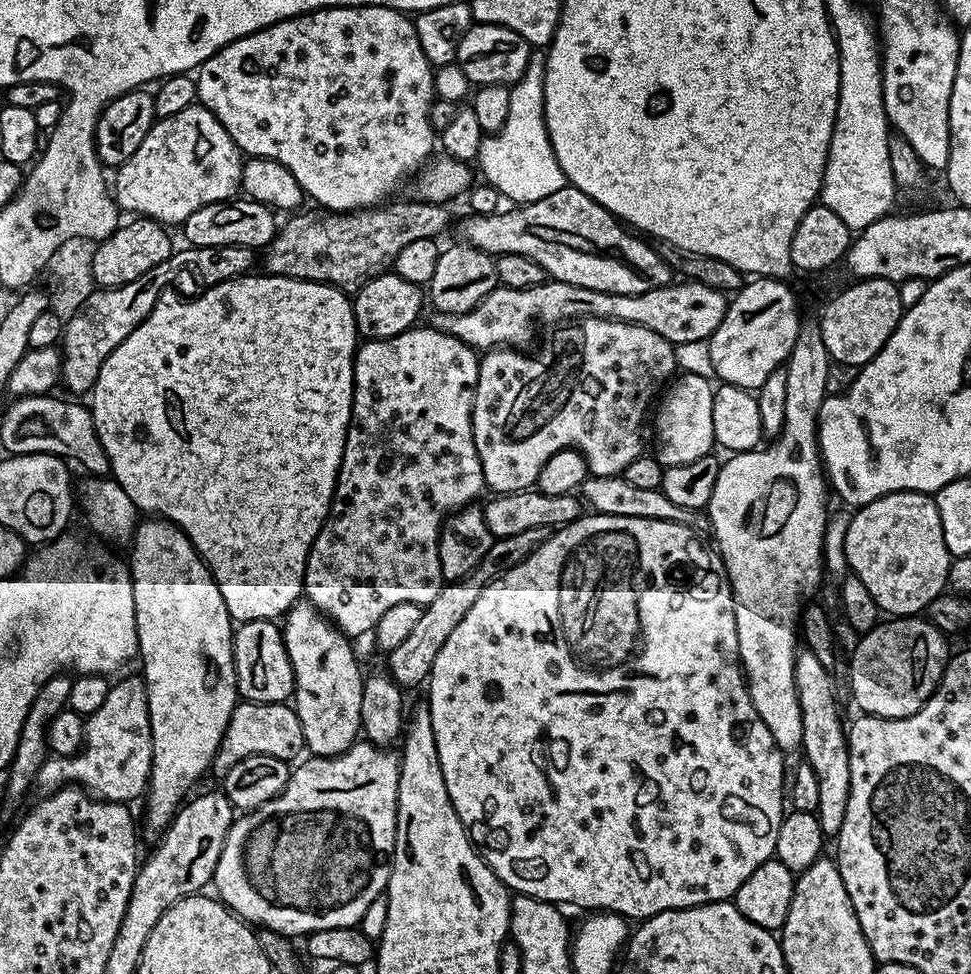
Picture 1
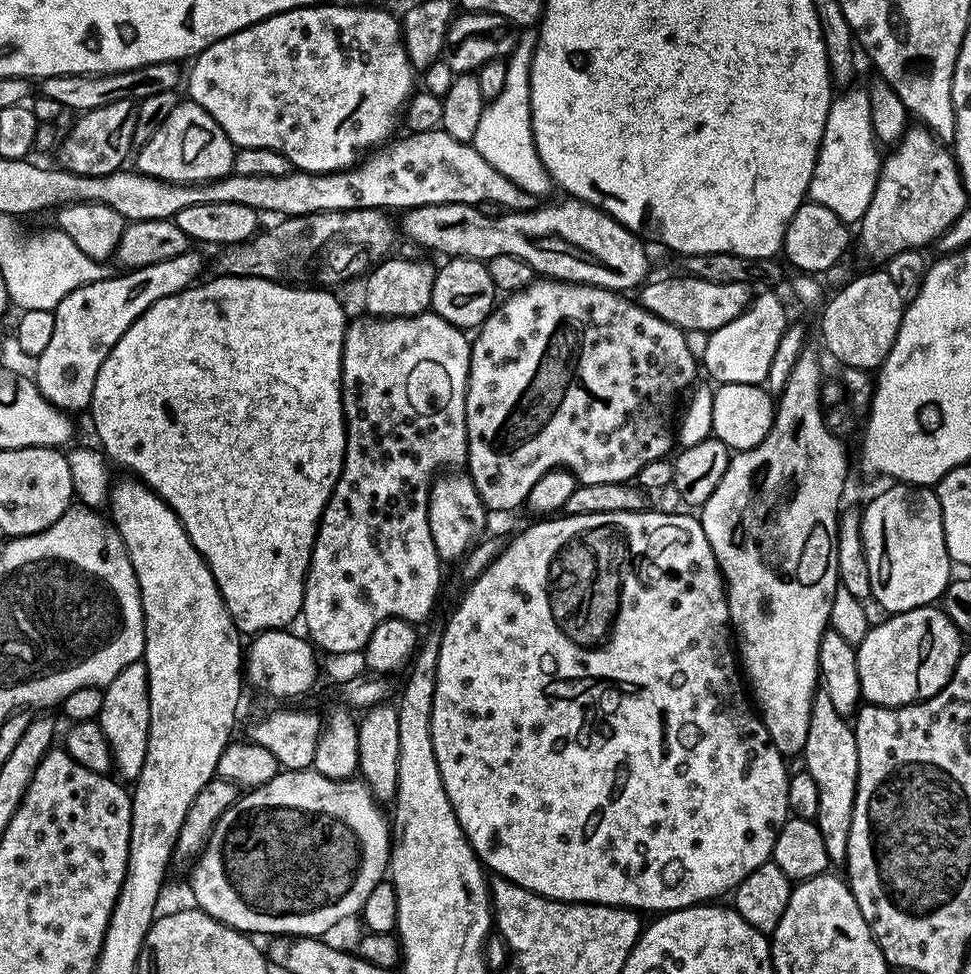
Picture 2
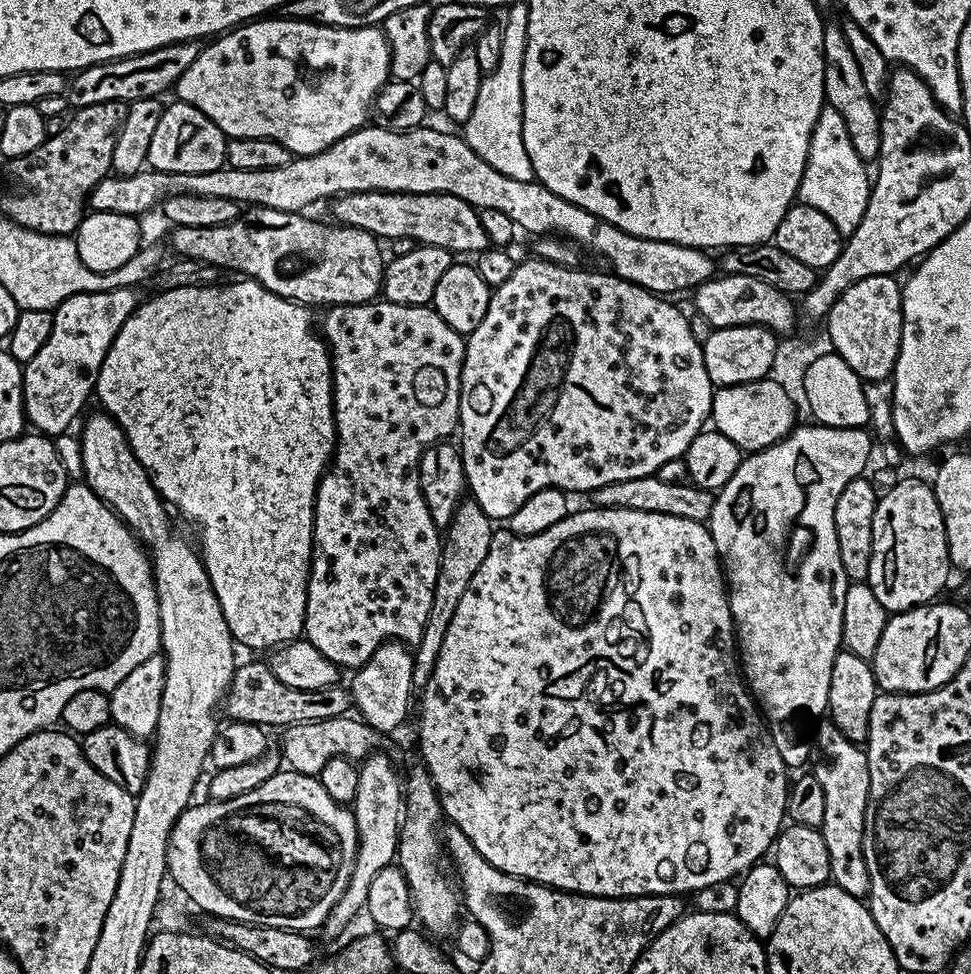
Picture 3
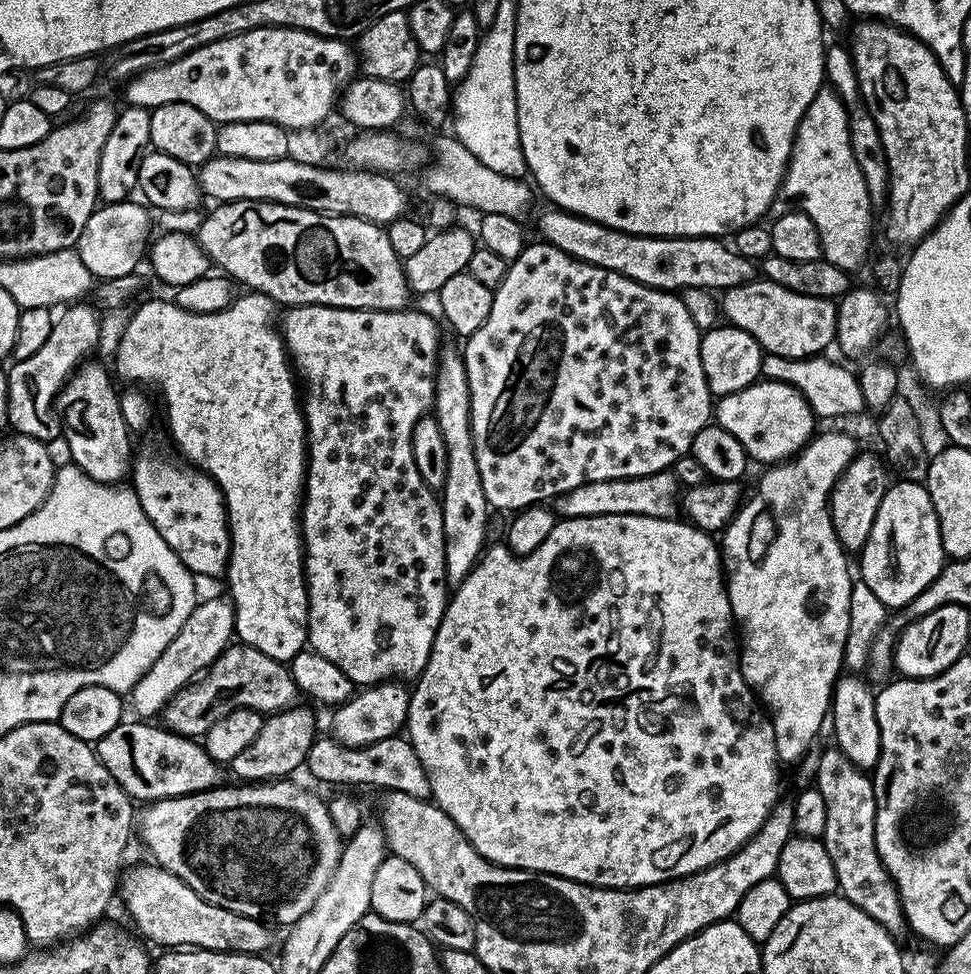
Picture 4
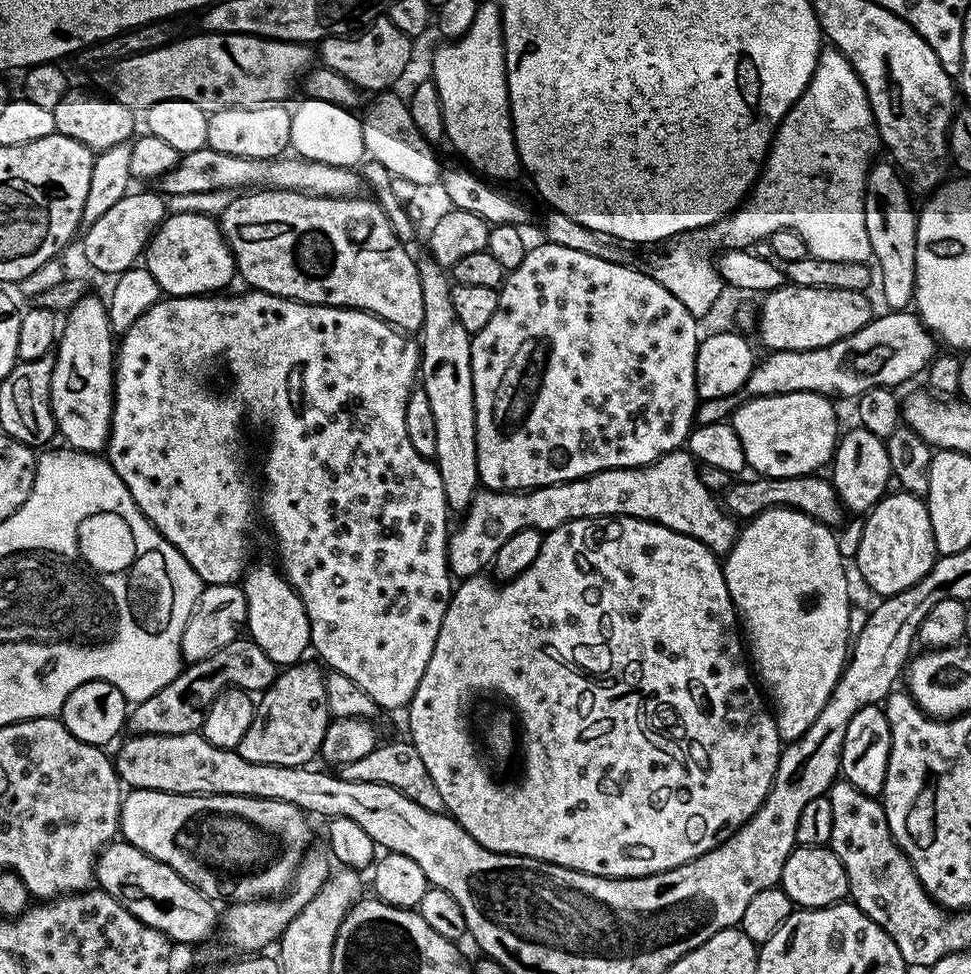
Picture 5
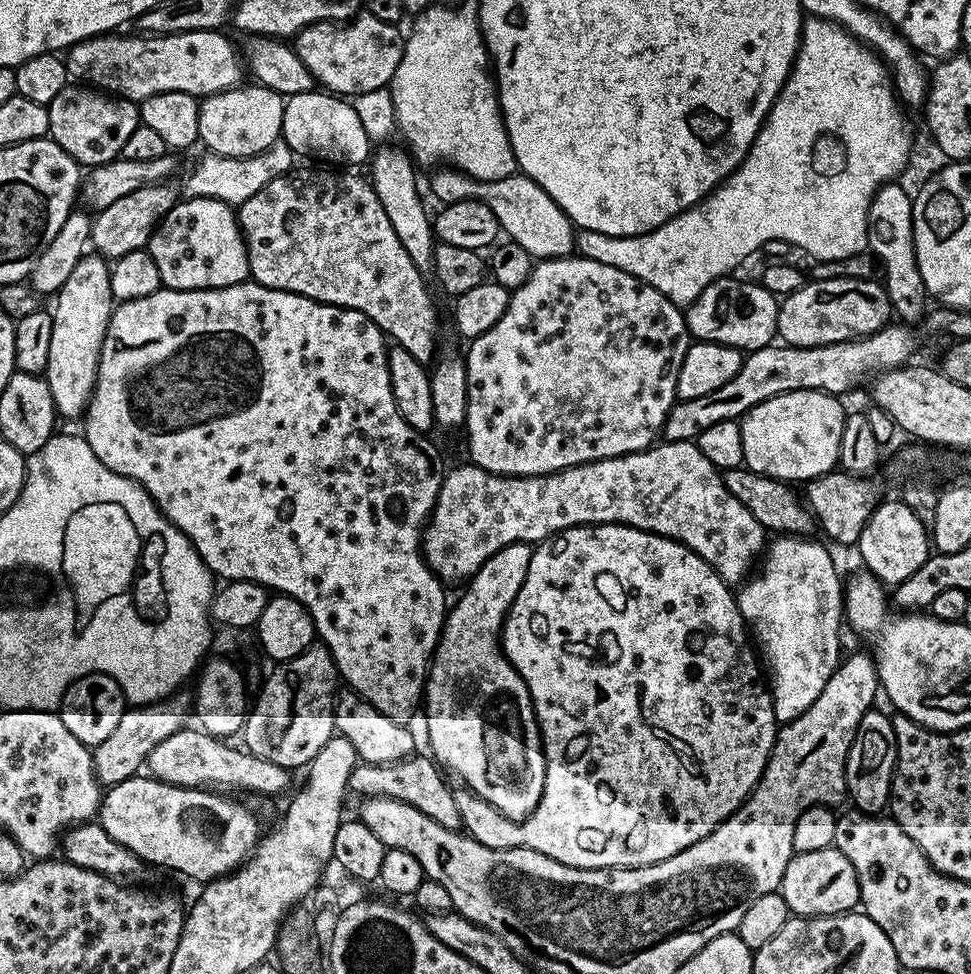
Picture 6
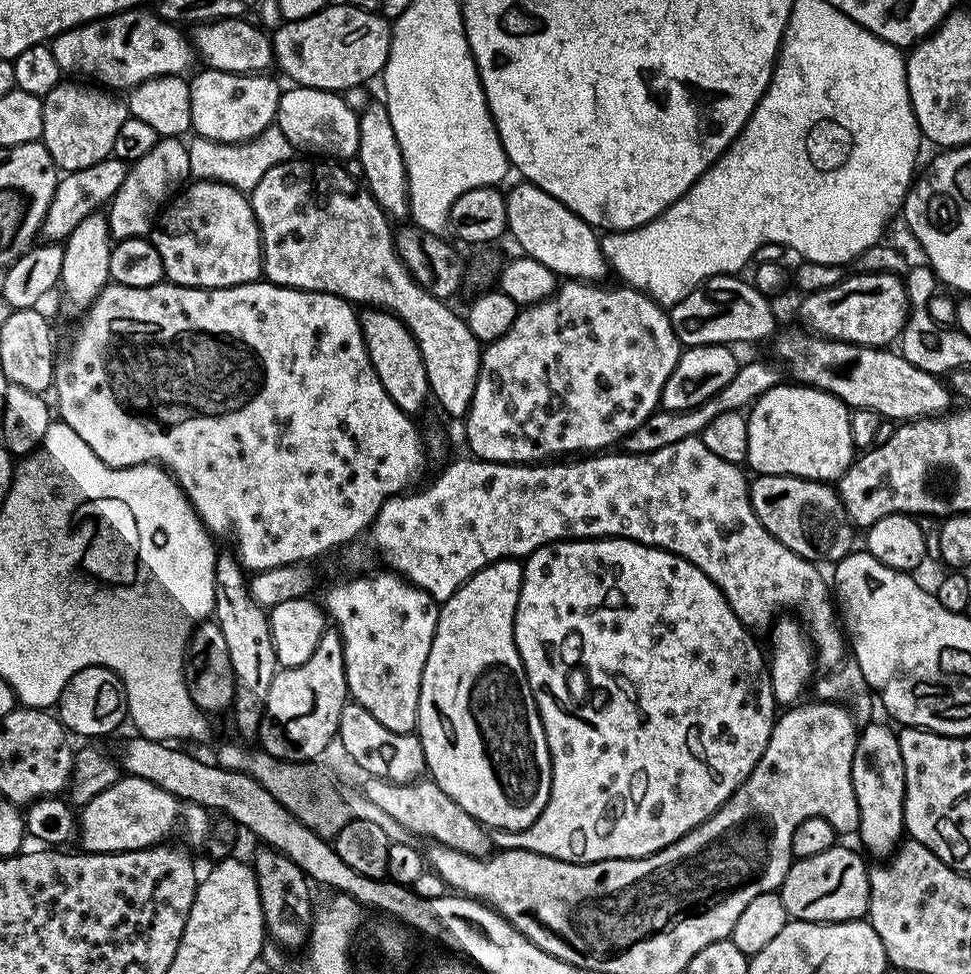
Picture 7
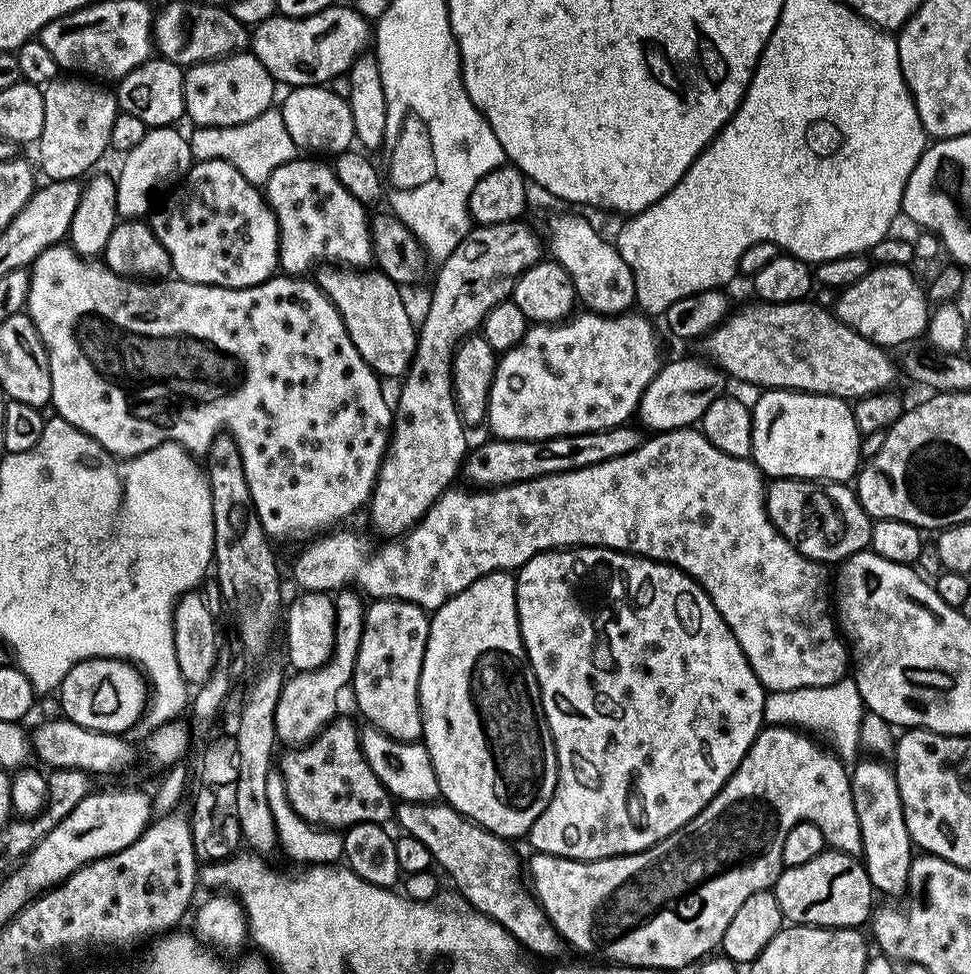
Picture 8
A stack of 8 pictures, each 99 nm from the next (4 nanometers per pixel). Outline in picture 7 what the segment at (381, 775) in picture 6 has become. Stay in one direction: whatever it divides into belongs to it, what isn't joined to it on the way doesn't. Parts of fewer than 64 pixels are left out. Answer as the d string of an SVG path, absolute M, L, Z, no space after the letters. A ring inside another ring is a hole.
M375 778L365 779L364 796L384 816L389 816L400 828L413 832L416 836L429 836L429 841L450 846L450 850L458 850L462 854L485 857L493 851L491 835L483 824L478 823L442 786L438 786L431 778L421 778L411 784L395 784L389 780Z

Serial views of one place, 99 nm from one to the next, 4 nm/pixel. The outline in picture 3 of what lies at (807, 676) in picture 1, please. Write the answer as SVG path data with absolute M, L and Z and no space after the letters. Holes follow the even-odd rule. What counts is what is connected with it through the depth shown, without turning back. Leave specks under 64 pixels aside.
M820 722L814 728L814 744L820 747L814 775L822 785L826 798L826 815L819 828L826 842L826 854L830 854L830 880L846 894L857 898L867 897L870 876L864 858L864 827L866 826L866 798L870 794L870 766L868 753L856 744L838 726Z

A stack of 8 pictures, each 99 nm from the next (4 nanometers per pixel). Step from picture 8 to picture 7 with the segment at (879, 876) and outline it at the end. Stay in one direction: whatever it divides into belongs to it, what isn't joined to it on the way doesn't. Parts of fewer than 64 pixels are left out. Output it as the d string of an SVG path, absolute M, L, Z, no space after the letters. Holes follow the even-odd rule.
M873 722L863 725L856 737L854 762L852 763L852 781L854 782L854 798L858 798L858 814L860 815L860 830L858 839L864 843L863 851L869 857L888 858L900 847L906 836L904 826L904 763L900 738L895 731L891 732L884 724Z

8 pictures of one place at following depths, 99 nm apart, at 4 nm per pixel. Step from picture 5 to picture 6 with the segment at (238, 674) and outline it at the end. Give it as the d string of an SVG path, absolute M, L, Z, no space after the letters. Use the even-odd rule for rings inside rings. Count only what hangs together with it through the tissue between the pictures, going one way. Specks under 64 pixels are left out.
M179 689L153 705L139 705L125 709L121 721L114 726L109 738L103 739L100 744L93 747L92 761L101 787L109 788L137 775L147 763L147 758L153 749L187 725L186 716L188 714L189 717L192 710L192 696L185 690Z

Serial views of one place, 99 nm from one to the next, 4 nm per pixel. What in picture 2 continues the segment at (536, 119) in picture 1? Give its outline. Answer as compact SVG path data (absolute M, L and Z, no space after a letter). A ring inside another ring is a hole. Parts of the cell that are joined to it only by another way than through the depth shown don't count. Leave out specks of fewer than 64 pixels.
M524 30L517 35L516 45L506 63L506 87L498 98L487 101L482 110L482 119L478 121L478 134L474 134L472 144L498 170L498 174L506 174L514 186L526 190L534 198L544 196L553 191L552 177L548 175L546 166L538 158L538 150L534 142L532 129L532 111L530 110L530 70L534 62L537 33Z

